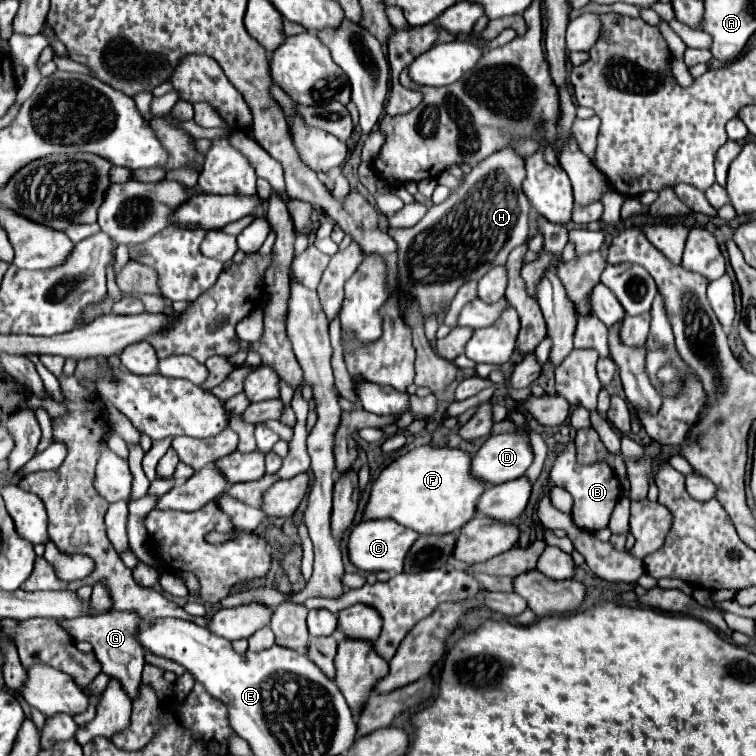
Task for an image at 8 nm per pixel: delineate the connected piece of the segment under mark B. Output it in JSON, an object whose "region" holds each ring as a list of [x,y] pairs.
{"region":[[[570,438],[564,444],[562,454],[556,456],[556,462],[552,466],[550,472],[550,480],[568,490],[574,498],[574,506],[572,506],[572,520],[576,522],[576,526],[580,530],[588,530],[588,532],[596,532],[608,526],[610,514],[614,510],[614,506],[620,502],[620,480],[616,478],[616,474],[612,472],[612,468],[606,462],[596,462],[590,466],[582,466],[576,462],[576,446],[574,440]]]}

